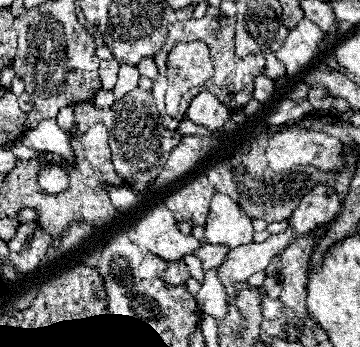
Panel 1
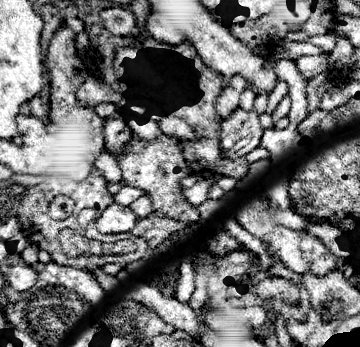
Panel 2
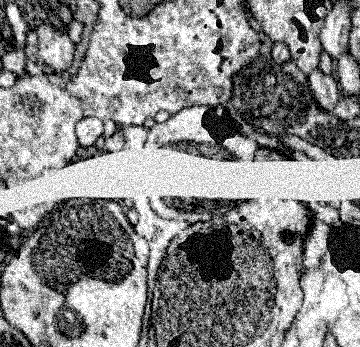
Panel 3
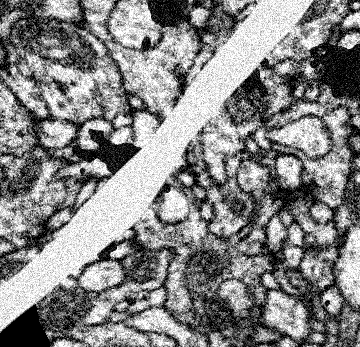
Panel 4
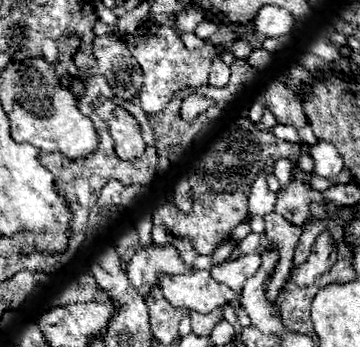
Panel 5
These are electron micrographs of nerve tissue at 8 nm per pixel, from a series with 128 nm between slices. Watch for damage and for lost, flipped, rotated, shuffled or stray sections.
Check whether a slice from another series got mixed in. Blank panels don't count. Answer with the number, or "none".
3

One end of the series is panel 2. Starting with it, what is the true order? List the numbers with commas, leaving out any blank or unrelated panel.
2, 1, 4, 5

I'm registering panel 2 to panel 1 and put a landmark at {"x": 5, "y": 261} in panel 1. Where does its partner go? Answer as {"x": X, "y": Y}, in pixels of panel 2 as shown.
{"x": 302, "y": 307}

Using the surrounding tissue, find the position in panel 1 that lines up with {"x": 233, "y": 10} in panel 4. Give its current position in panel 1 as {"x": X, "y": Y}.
{"x": 69, "y": 81}

